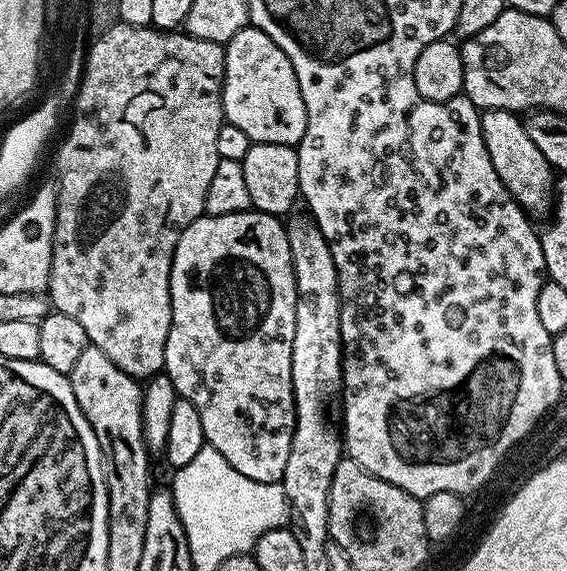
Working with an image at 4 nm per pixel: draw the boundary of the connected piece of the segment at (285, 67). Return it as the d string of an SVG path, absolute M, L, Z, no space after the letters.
M244 26L225 45L223 118L226 123L245 130L256 144L273 142L297 146L305 134L307 111L297 74L281 46L260 28Z

